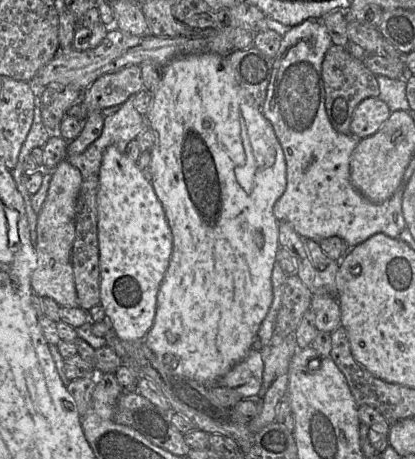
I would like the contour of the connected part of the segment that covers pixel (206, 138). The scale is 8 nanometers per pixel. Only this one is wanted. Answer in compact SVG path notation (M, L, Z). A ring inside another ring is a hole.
M200 52L189 54L183 57L178 57L173 59L171 62L166 64L161 69L161 80L157 86L157 88L151 93L151 104L148 113L145 115L146 126L147 128L152 129L155 135L155 145L151 152L151 172L152 172L152 180L151 183L154 187L156 195L160 200L165 216L169 223L169 226L173 235L173 252L171 255L170 265L166 272L164 281L162 283L161 289L158 295L158 305L156 309L156 315L154 319L154 324L152 328L147 333L144 341L147 346L157 355L162 356L163 362L172 368L176 373L186 376L190 379L193 379L197 382L200 382L205 385L214 385L218 384L219 380L224 377L237 363L242 361L250 349L252 349L252 343L256 336L258 336L258 330L265 316L267 315L269 308L271 306L273 300L273 289L272 289L272 270L274 263L276 261L277 252L279 249L279 241L278 241L278 220L276 219L273 213L273 207L275 203L280 199L286 189L287 177L286 177L286 162L285 156L282 150L282 147L277 139L275 131L270 124L270 122L265 118L262 113L261 108L257 108L247 103L246 99L242 95L242 91L239 89L236 84L234 78L227 72L226 70L226 59L225 57L213 53L213 52Z

